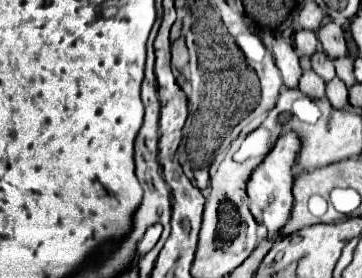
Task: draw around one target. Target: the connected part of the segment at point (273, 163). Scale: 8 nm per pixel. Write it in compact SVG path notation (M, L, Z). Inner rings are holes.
M293 132L281 136L277 140L275 148L265 156L263 164L259 164L259 168L255 168L255 172L251 174L251 178L247 182L247 194L251 198L251 214L257 220L257 224L267 228L271 238L283 230L283 224L287 224L287 220L291 216L291 208L293 208L291 166L295 162L295 150L299 150L299 138Z

